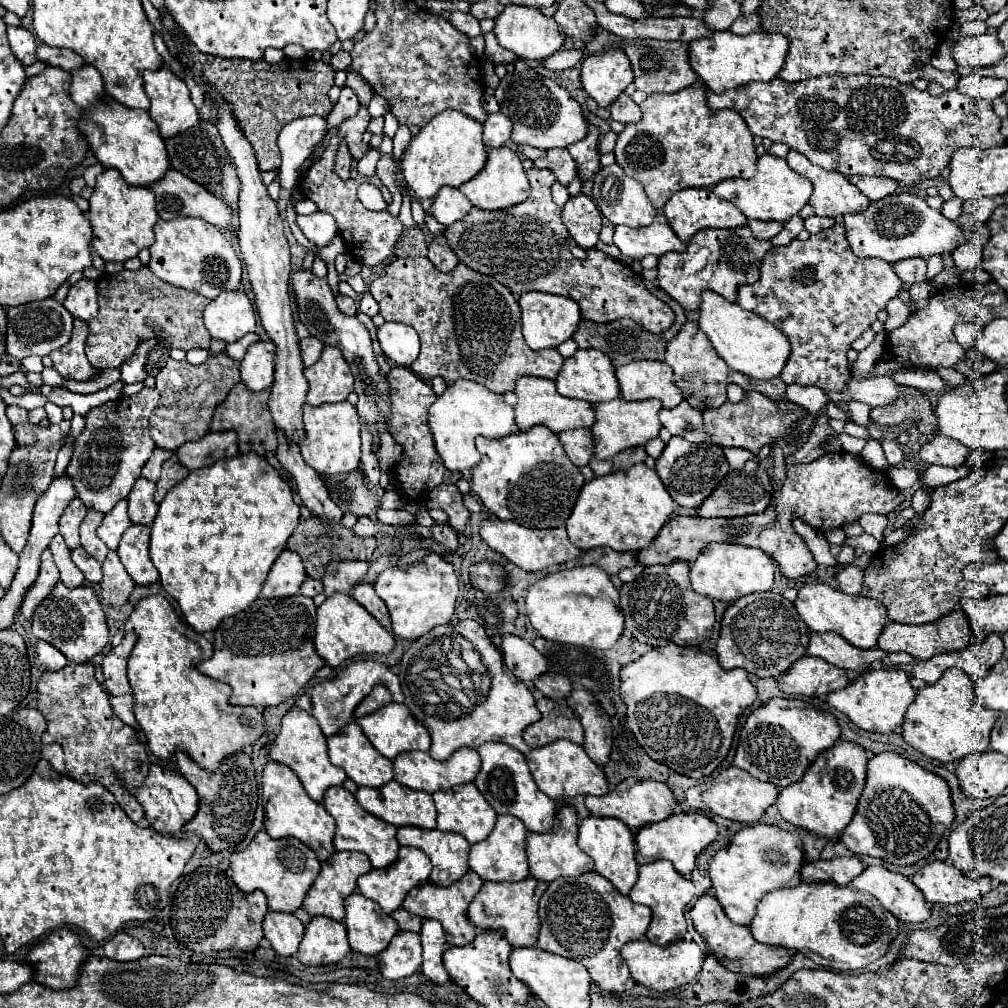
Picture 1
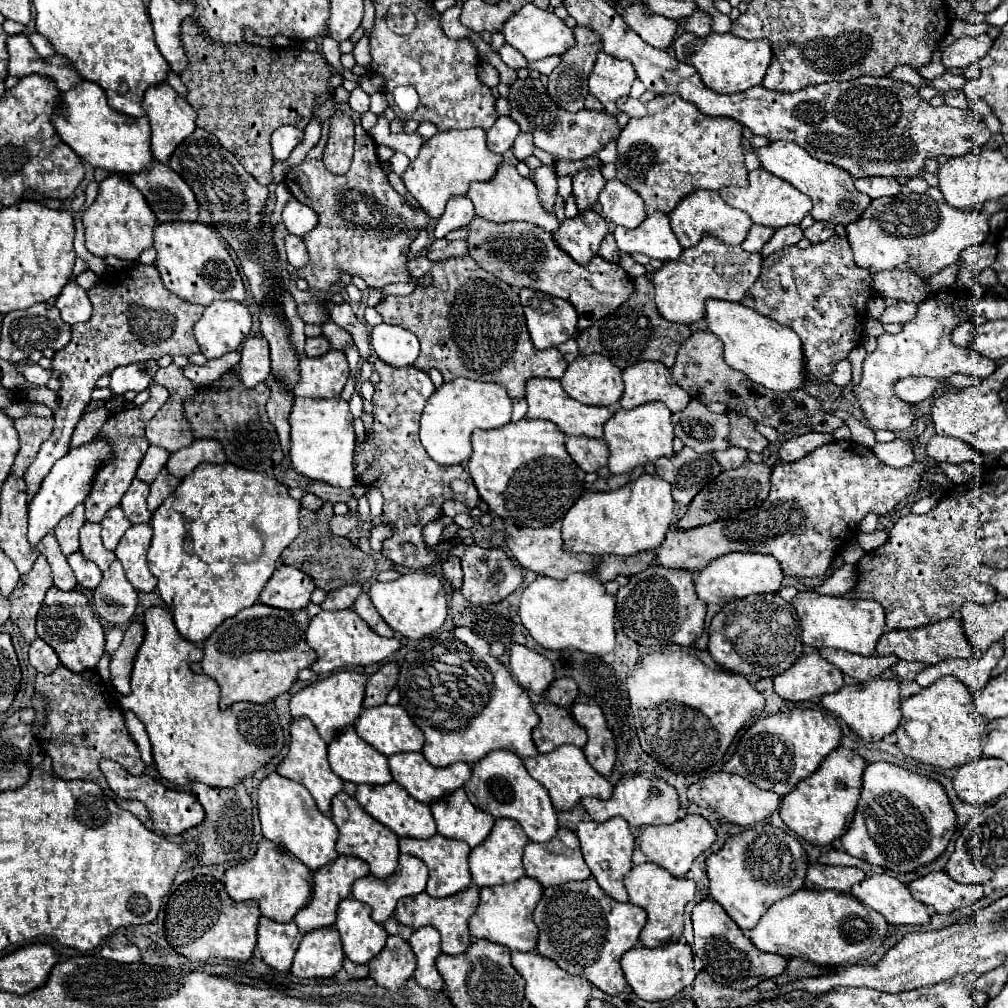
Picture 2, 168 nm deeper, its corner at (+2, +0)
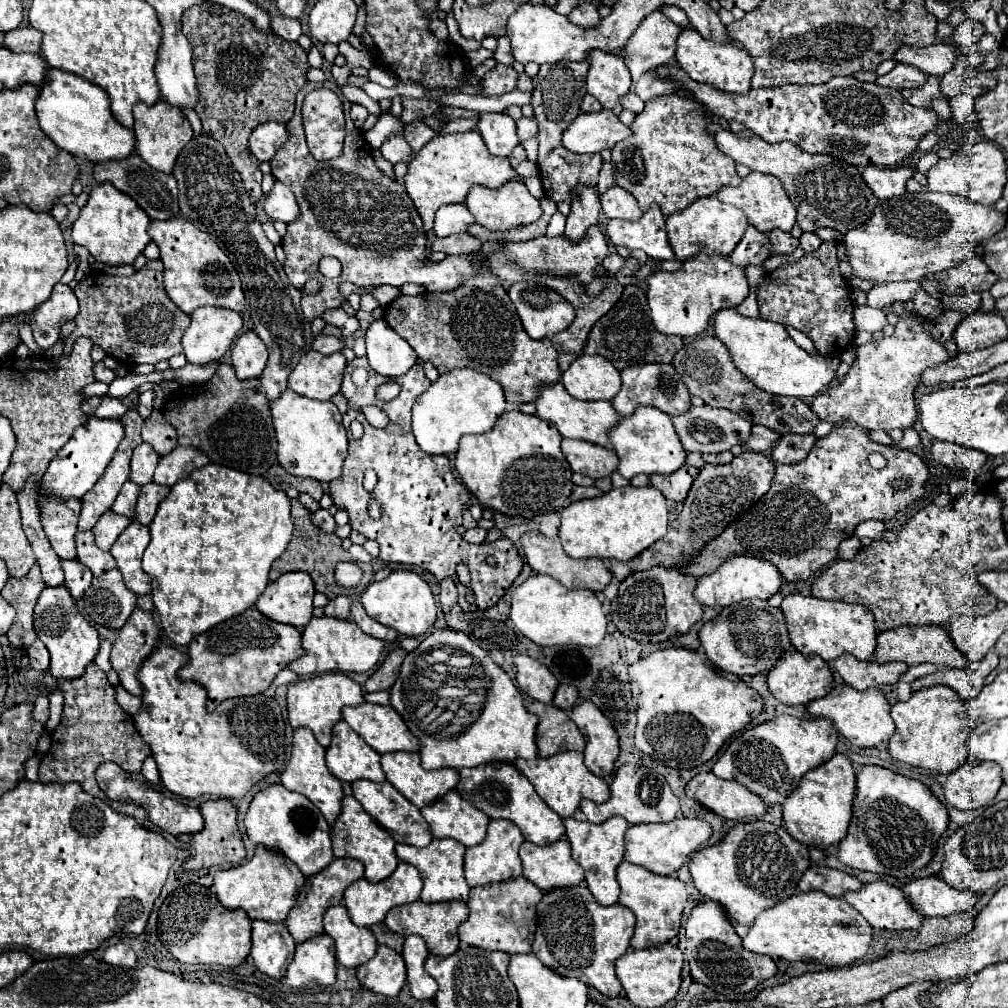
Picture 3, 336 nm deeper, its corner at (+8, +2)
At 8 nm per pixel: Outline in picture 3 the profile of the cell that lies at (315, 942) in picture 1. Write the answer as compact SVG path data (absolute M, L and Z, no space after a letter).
M320 934L296 946L292 964L288 966L286 986L318 988L330 986L336 980L336 956L330 936Z

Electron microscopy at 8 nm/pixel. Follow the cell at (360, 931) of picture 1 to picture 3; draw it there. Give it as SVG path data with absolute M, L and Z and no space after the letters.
M344 906L326 910L324 932L336 944L336 960L346 968L356 968L376 954L374 936L368 928L356 926Z

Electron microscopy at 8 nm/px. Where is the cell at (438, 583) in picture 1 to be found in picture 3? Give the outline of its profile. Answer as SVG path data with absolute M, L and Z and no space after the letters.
M396 570L388 578L370 584L366 592L360 596L360 602L364 604L364 610L372 620L394 628L404 636L422 636L436 622L434 594L428 582L424 582L424 578L414 572Z

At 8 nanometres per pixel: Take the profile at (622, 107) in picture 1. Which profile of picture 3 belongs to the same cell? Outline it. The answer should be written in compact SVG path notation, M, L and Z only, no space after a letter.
M628 92L620 98L620 104L626 108L626 110L632 110L636 114L640 114L644 110L644 102L634 94L634 92Z

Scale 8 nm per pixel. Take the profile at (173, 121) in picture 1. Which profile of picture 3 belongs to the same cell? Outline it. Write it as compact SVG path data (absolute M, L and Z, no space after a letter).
M138 102L134 106L134 134L136 134L136 154L150 164L152 168L172 174L172 168L176 164L176 158L180 150L192 140L194 132L190 128L188 118L180 110L170 110L164 102L158 102L154 106L146 106L144 102Z

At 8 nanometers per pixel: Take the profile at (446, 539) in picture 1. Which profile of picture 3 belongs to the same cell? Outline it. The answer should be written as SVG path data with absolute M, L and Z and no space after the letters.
M450 578L442 580L442 582L440 582L440 604L442 604L444 614L448 614L456 602L458 602L456 584L454 584Z

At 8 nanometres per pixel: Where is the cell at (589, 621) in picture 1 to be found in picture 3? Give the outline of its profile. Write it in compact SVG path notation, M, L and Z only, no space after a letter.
M532 574L512 590L510 618L514 626L538 646L598 646L606 634L606 614L590 590L568 590L546 574Z

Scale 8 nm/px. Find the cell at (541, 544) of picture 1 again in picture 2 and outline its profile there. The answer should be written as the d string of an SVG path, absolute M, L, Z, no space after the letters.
M548 526L548 528L540 528L540 530L532 530L532 528L520 528L514 536L506 534L506 546L512 554L512 558L524 568L524 570L532 570L536 574L544 574L556 580L566 578L570 572L592 572L596 562L594 556L588 554L574 554L568 552L564 548L564 540L562 540L562 532Z

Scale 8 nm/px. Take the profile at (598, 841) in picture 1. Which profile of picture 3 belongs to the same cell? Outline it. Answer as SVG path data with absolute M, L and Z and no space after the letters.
M612 816L602 824L590 824L566 818L564 826L566 826L566 838L572 846L572 858L584 868L584 880L592 896L602 906L616 904L620 894L620 886L616 882L616 868L624 856L624 832L628 828L628 822L622 816Z

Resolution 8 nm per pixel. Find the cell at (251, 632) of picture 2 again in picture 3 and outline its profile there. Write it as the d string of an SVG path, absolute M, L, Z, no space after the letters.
M250 608L244 614L194 636L188 644L188 662L178 670L178 678L202 684L208 692L206 708L212 712L222 700L264 692L272 684L274 676L302 654L300 632L296 628L272 622L256 608Z

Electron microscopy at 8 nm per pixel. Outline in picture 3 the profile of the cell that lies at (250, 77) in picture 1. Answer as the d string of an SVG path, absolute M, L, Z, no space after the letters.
M220 4L192 6L190 10L186 10L182 14L182 32L186 34L186 38L194 48L192 62L196 72L196 84L200 90L200 102L196 114L202 120L204 132L226 148L226 154L230 156L234 168L240 172L240 178L244 182L244 188L252 204L258 204L262 198L262 190L260 190L262 172L258 168L260 162L250 154L248 138L258 124L270 120L286 124L288 118L294 114L294 98L306 84L306 70L308 70L306 52L298 46L298 42L288 42L274 36L272 32L258 30L250 18Z

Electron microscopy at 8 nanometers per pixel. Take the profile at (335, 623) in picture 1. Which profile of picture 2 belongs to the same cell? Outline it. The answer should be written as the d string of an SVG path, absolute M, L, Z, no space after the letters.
M352 608L334 610L334 612L322 610L320 614L316 614L306 630L306 642L318 654L318 660L310 666L318 674L330 674L344 666L368 666L374 662L382 662L400 648L398 638L378 636L368 628L368 624L360 616L356 616Z

